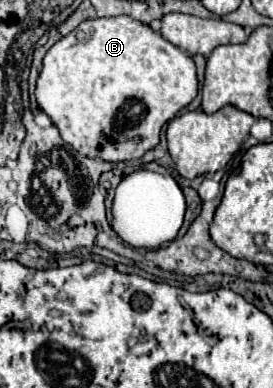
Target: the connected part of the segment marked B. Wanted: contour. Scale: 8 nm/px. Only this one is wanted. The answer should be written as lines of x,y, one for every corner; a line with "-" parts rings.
113,16
113,18
97,18
97,20
85,20
81,22
73,32
69,32
65,38
61,38
59,42
55,42
51,46
51,50
45,54
43,58
43,70
37,78
37,90
35,90
35,96
37,96
37,104
39,108
53,120
53,124
59,128
61,132
61,138
71,144
79,154
83,156
89,156
89,158
103,158
107,162
129,162
129,160
137,160
137,158
143,158
145,152
153,150
157,144
159,144
159,138
161,138
161,128
171,120
175,118
175,114
185,108
199,92
199,80
197,80
197,68
195,68
195,62
193,62
193,56
183,52
181,48
173,46
171,42
167,42
161,34
153,32
149,24
143,24
139,20
133,20
131,16

